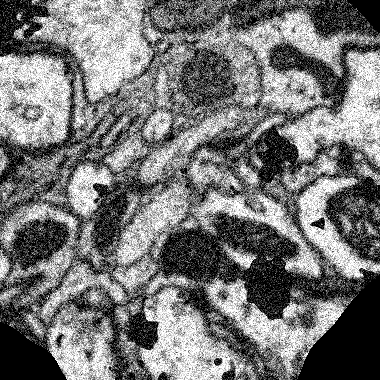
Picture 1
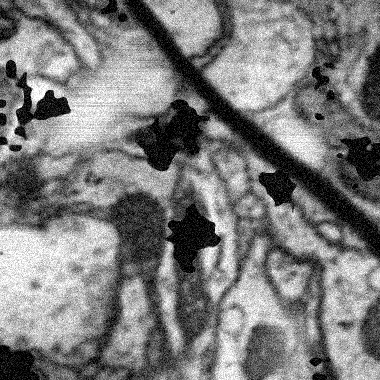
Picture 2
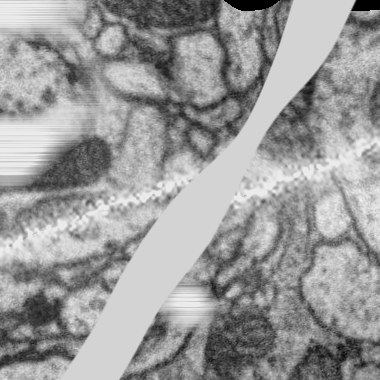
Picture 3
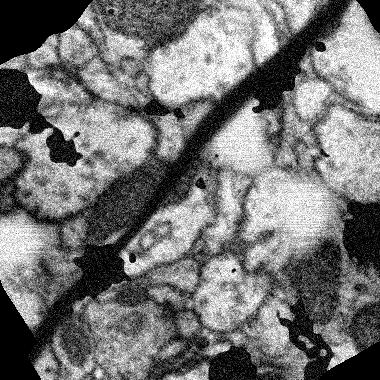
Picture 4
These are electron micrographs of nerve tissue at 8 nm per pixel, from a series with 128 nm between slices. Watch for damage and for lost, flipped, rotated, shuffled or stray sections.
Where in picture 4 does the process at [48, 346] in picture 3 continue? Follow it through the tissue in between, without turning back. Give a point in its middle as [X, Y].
[276, 251]

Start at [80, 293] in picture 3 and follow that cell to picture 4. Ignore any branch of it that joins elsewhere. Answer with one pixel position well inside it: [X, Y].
[228, 297]

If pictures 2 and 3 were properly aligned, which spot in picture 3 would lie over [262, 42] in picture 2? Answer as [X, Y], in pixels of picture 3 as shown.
[374, 288]

